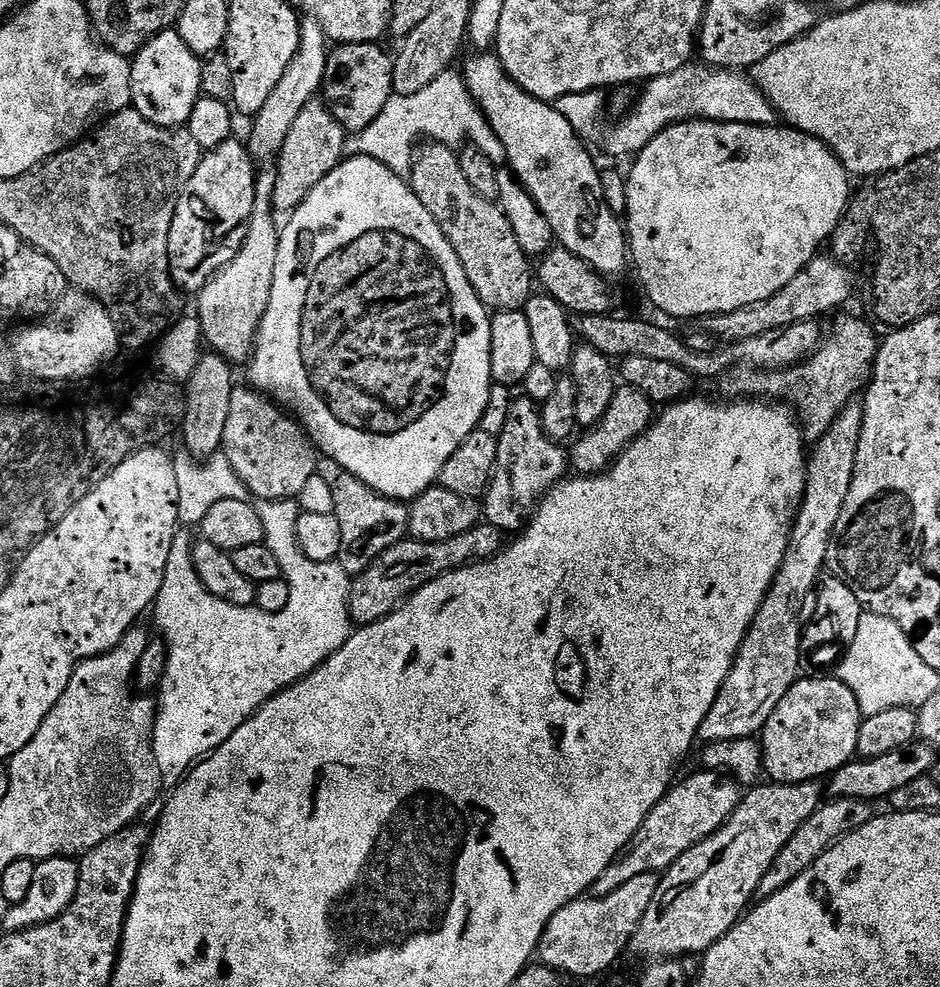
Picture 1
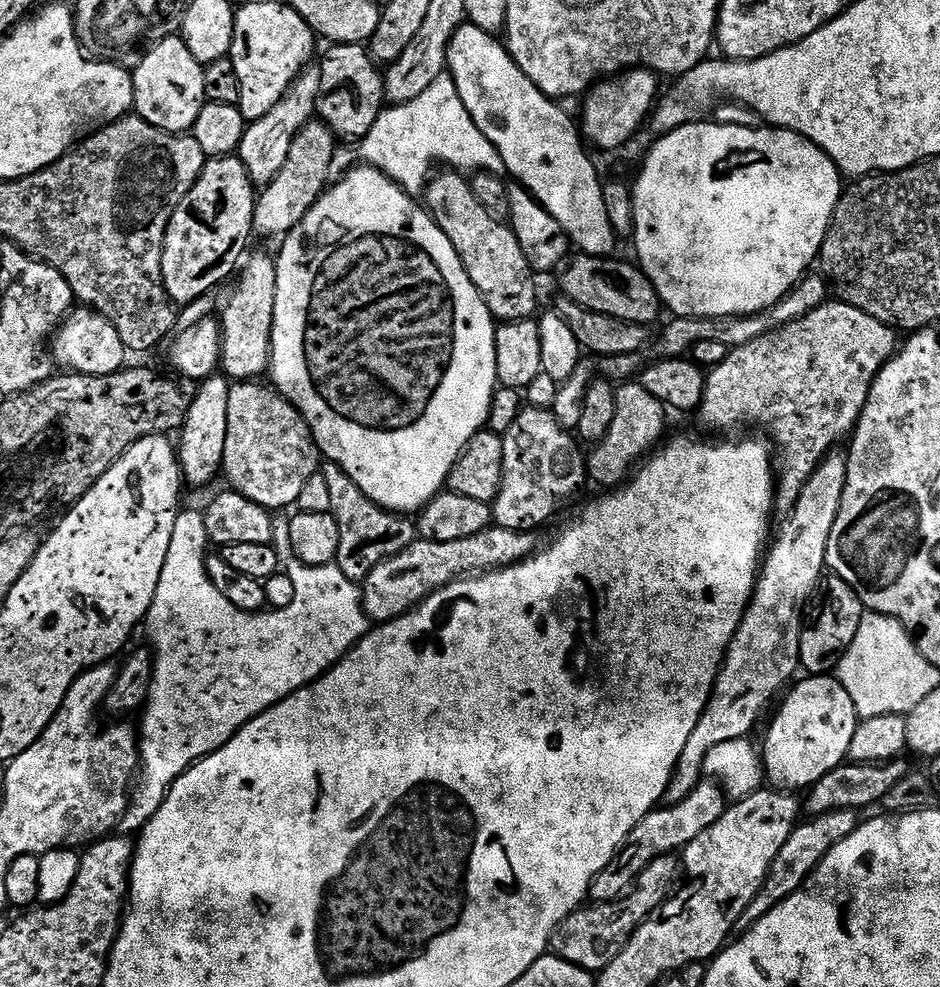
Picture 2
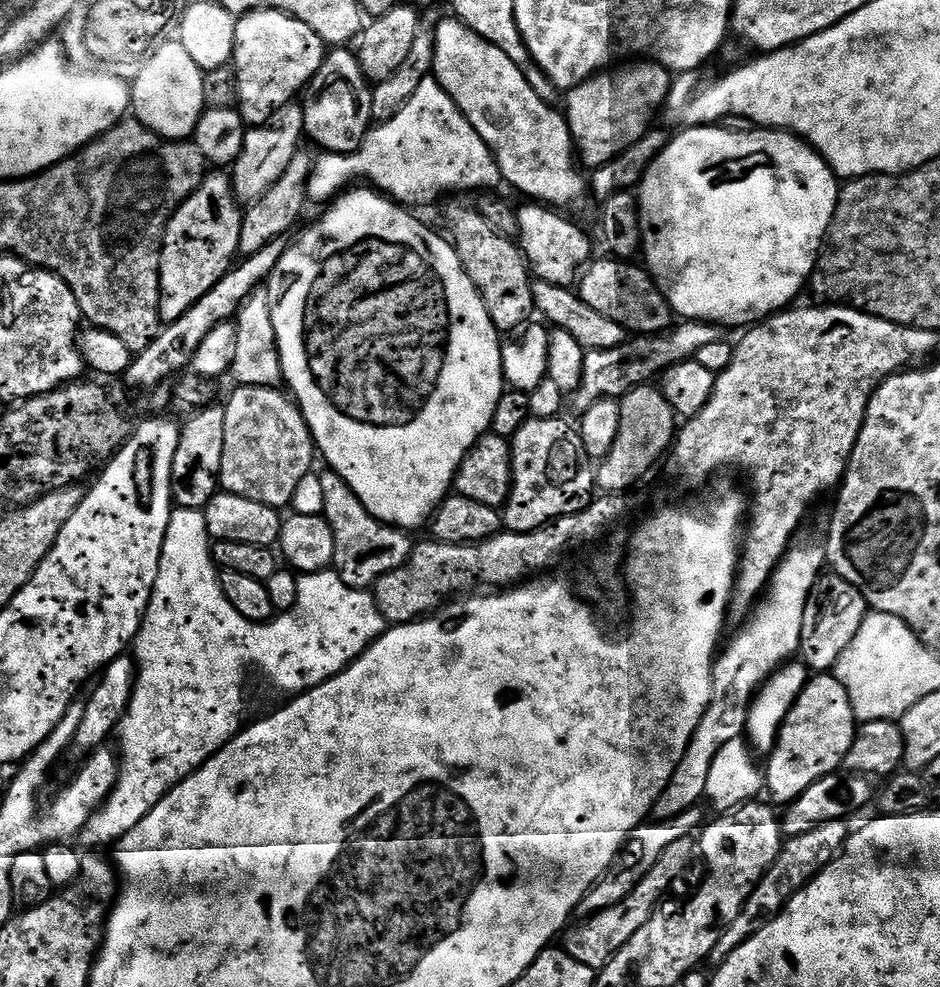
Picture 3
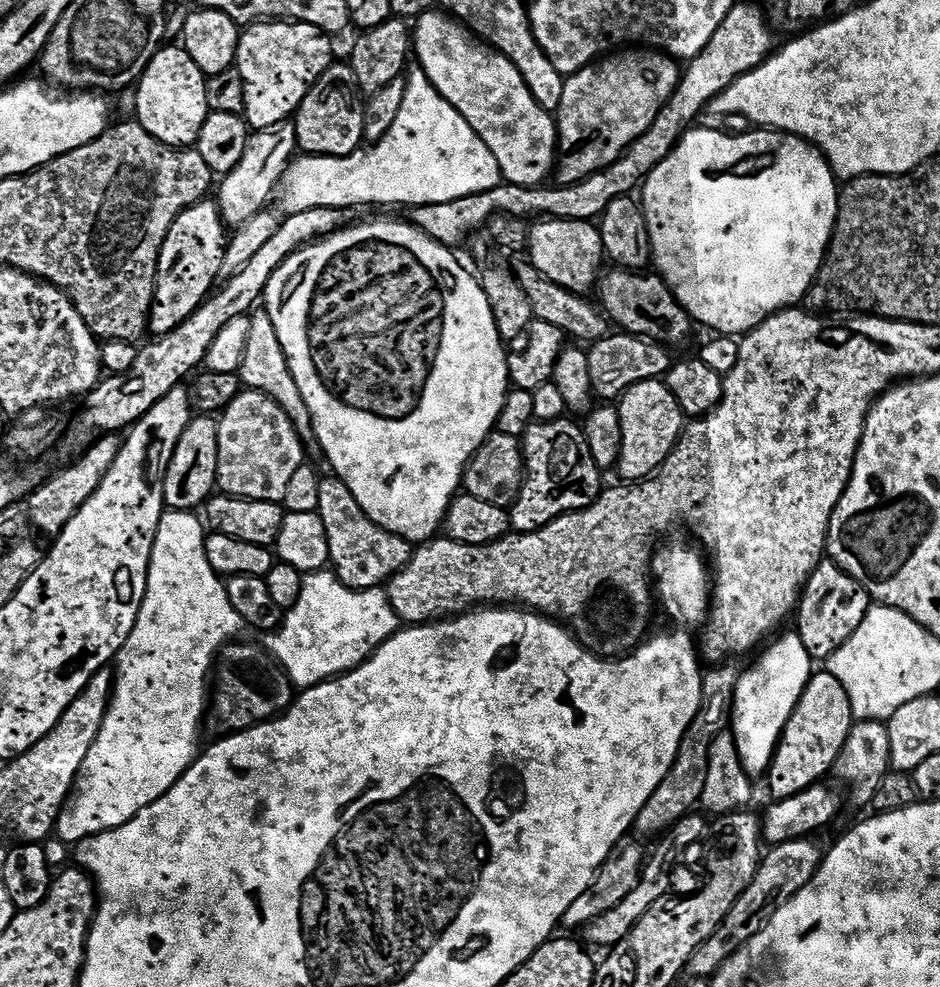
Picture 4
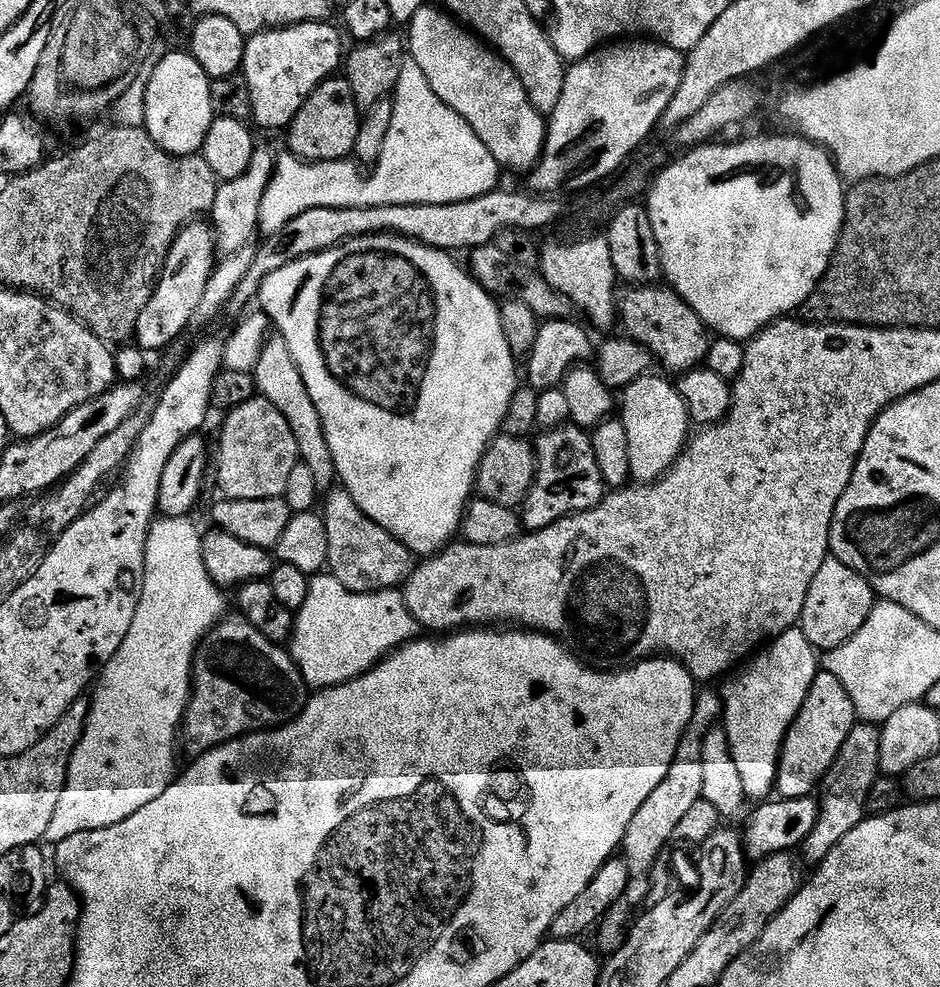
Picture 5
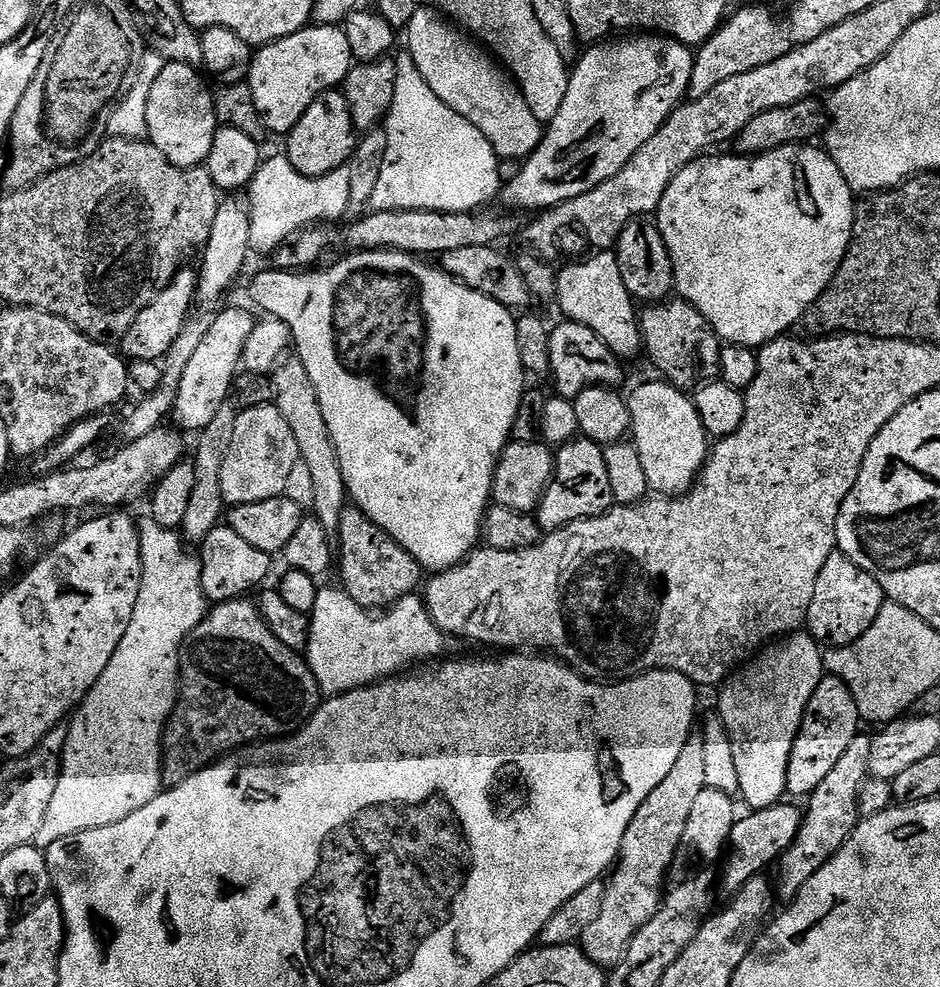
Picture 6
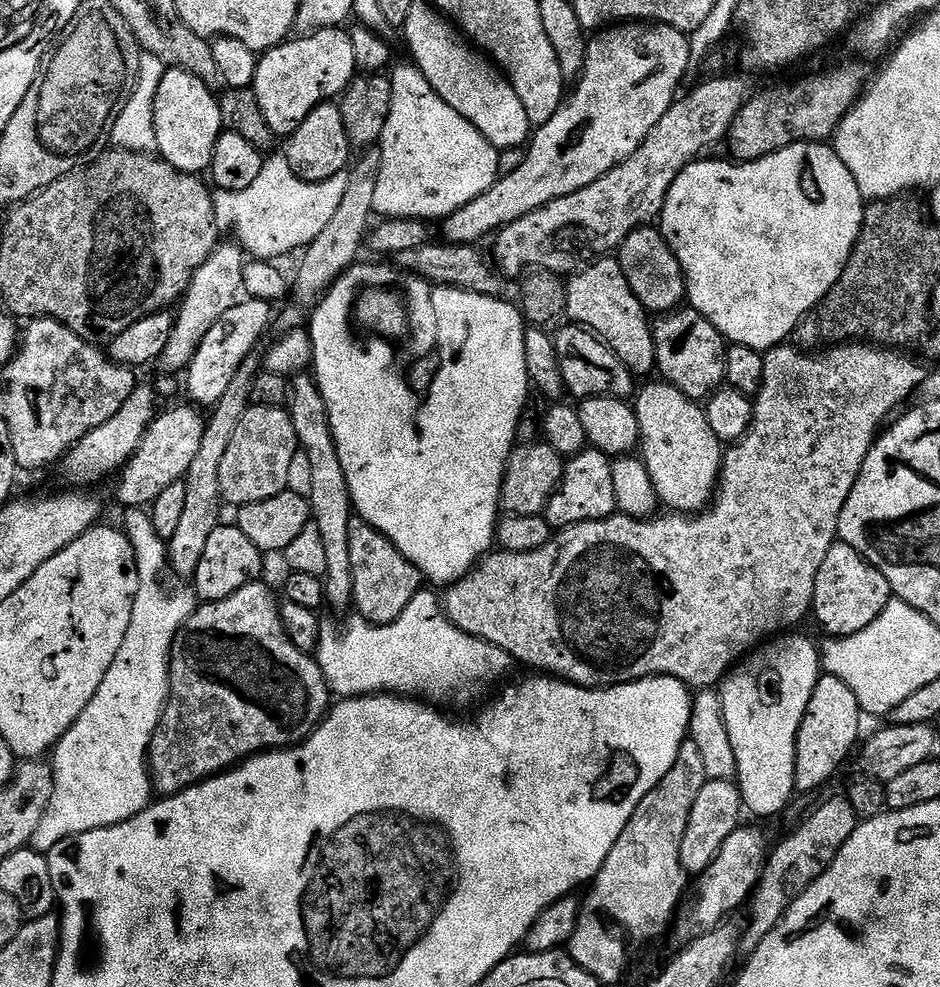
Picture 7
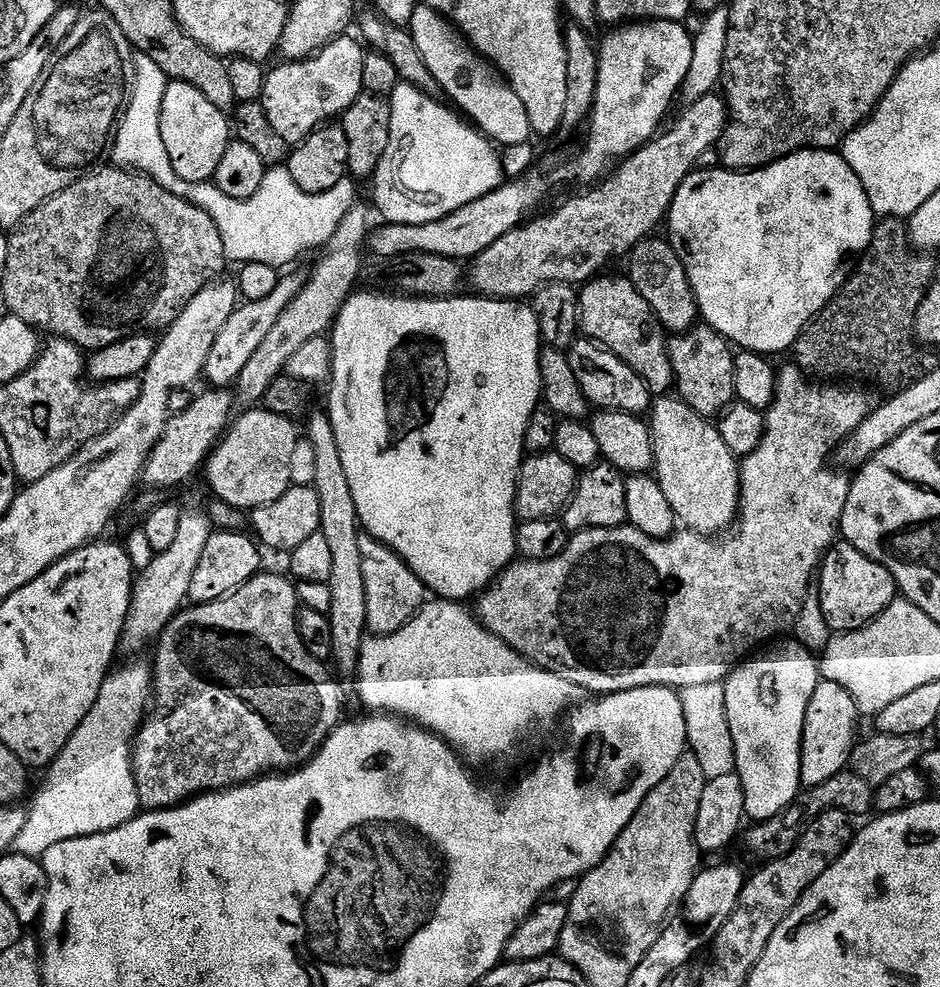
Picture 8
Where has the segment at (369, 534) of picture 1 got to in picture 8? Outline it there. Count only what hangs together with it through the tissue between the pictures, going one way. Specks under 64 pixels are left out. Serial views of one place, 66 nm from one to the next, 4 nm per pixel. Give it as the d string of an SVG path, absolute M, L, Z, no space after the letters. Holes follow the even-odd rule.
M361 534L358 538L358 551L362 554L362 582L366 586L367 631L373 636L394 634L394 630L402 630L402 626L406 626L406 622L426 602L422 578L418 578L418 574L406 566L397 552L373 536Z

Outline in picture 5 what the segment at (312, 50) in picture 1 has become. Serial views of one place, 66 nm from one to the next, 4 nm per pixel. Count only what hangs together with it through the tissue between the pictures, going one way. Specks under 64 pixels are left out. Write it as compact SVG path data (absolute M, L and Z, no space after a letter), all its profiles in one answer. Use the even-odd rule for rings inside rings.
M264 146L257 147L250 158L246 174L242 174L242 178L225 180L217 187L214 206L210 213L210 224L216 234L216 247L225 257L233 256L239 248L249 247L253 243L252 239L258 236L262 200L276 169L277 159L277 153L272 153Z

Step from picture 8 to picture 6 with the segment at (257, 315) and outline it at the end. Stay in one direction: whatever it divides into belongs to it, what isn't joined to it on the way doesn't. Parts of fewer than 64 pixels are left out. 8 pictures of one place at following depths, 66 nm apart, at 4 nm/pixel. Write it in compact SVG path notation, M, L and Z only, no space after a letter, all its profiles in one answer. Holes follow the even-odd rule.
M228 308L225 312L215 313L214 326L210 326L206 338L202 338L198 350L194 350L194 358L190 358L190 363L186 365L186 374L182 374L174 409L175 423L181 429L205 428L213 421L218 408L229 403L234 381L242 368L246 338L250 338L257 323L257 317L252 317L244 308Z

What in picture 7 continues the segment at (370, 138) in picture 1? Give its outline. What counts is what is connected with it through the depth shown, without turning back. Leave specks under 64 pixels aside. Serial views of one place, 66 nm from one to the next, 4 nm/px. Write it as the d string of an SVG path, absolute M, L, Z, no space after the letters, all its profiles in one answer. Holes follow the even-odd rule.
M397 63L390 72L392 101L384 134L380 137L378 145L382 162L373 206L375 215L380 218L440 222L445 216L454 214L454 210L466 206L466 202L474 202L474 198L486 194L486 190L490 190L490 186L496 184L502 172L501 153L469 120L462 118L458 110L449 106L432 89L430 82L426 82L426 78L415 63L407 63L400 65ZM272 154L265 159L262 174L258 174L258 179L246 186L246 190L217 191L213 195L216 223L221 229L236 231L235 243L249 257L272 262L277 259L275 256L307 247L322 233L342 201L347 180L348 175L343 171L324 182L307 183L290 170L290 162L283 155Z

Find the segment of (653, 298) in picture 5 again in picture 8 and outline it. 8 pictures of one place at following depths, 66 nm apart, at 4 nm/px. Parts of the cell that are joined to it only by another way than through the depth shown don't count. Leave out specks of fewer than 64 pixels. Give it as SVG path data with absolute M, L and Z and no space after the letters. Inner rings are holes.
M697 326L689 332L673 335L668 342L668 357L672 367L674 388L679 399L689 404L698 415L716 418L732 407L736 400L734 348L713 328Z

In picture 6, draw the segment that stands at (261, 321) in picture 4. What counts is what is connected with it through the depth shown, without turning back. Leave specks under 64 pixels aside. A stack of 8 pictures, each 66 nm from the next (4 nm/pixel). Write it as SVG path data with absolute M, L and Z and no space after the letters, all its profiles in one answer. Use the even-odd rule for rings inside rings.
M298 358L288 359L281 359L270 376L274 403L282 418L286 418L290 431L298 441L300 463L305 464L310 470L314 485L314 502L311 511L316 520L322 522L328 533L335 534L341 515L350 500L348 487L342 478L338 450L334 450L334 442L330 438L330 426L326 426L326 418L322 418L318 390L314 390L314 382L310 382L310 374L306 374L304 363Z

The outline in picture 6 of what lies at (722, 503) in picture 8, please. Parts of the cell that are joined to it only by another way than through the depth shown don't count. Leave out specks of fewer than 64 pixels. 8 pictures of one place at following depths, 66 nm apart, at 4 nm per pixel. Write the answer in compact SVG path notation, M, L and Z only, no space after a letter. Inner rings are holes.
M655 378L649 384L640 384L627 397L632 419L631 443L636 445L638 458L642 458L642 470L646 470L646 482L653 493L662 496L679 496L696 483L704 463L708 460L710 437L698 418L696 401L687 391L675 388L663 379Z

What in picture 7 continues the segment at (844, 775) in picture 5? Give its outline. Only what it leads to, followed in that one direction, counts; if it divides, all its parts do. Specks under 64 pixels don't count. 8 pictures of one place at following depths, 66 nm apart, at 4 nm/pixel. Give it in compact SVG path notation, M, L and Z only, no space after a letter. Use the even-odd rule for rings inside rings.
M847 799L828 800L806 816L777 848L775 845L771 849L762 878L756 883L756 891L750 897L752 921L749 922L748 929L743 929L742 932L742 944L743 947L746 946L745 949L757 948L762 938L770 934L774 926L778 926L778 922L788 910L789 903L799 898L830 867L838 850L842 850L850 834L854 834L858 823L857 814Z

